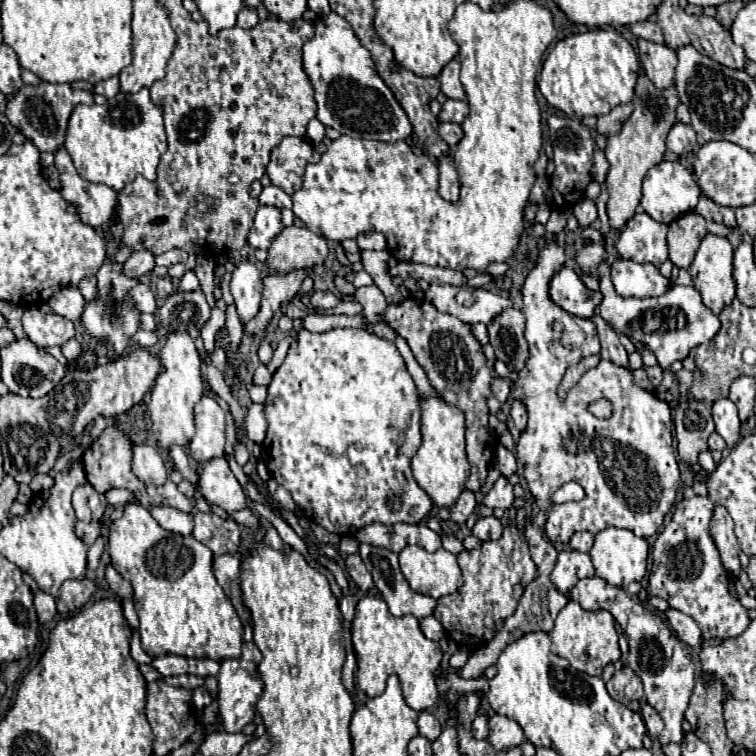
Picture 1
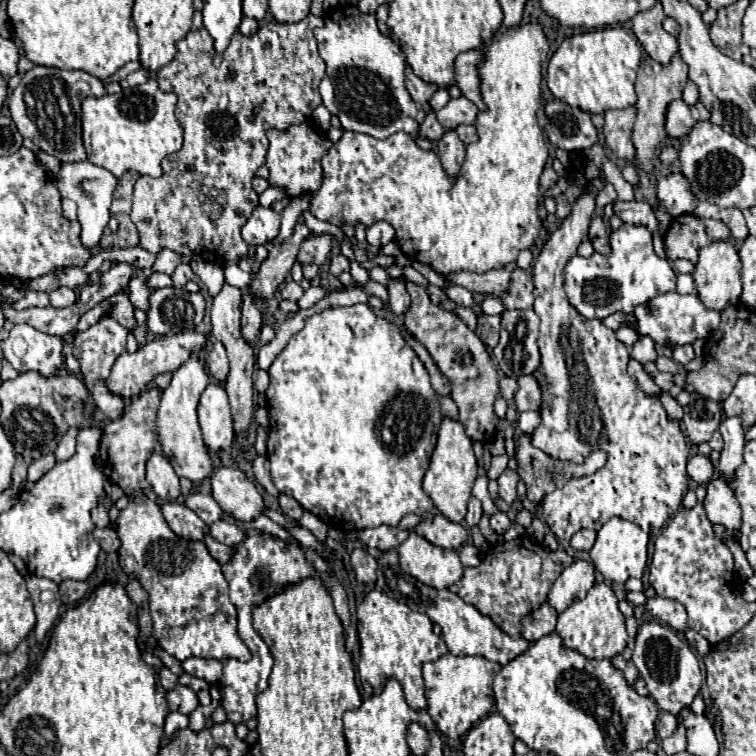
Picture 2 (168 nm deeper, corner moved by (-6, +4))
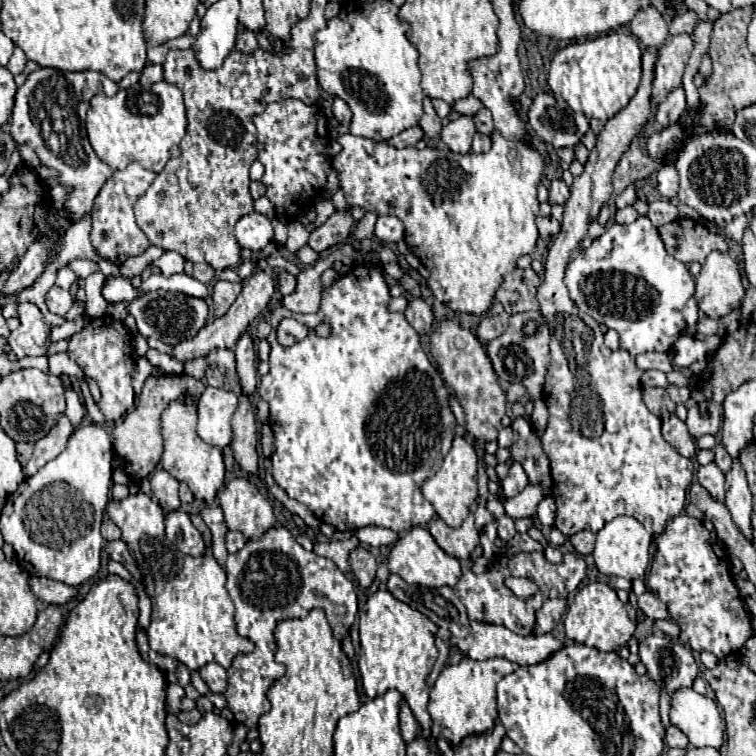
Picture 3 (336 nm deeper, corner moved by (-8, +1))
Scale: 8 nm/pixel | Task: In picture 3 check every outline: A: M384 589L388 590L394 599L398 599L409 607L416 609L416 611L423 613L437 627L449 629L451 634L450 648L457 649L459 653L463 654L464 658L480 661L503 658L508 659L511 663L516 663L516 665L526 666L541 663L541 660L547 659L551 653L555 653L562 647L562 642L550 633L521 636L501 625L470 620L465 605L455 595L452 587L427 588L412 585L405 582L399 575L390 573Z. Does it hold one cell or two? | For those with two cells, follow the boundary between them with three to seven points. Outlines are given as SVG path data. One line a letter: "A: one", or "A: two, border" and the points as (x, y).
A: one

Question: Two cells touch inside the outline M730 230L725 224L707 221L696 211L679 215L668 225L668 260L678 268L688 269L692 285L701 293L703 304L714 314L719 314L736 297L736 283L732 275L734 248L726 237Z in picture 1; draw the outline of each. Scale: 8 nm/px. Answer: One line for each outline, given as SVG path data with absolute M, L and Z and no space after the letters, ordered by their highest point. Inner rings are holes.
M696 211L679 215L668 225L668 260L678 268L689 269L705 236L716 234L726 237L730 230L725 224L707 221Z
M709 234L701 240L701 245L695 253L693 263L688 272L691 275L692 285L701 293L703 304L714 314L719 314L725 306L729 306L736 297L736 283L733 278L734 248L727 237Z

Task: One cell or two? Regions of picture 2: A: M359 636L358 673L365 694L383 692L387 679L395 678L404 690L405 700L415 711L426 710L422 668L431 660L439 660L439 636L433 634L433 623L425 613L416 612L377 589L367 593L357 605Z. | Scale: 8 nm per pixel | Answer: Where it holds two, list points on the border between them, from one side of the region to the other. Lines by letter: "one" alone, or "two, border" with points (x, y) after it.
A: one

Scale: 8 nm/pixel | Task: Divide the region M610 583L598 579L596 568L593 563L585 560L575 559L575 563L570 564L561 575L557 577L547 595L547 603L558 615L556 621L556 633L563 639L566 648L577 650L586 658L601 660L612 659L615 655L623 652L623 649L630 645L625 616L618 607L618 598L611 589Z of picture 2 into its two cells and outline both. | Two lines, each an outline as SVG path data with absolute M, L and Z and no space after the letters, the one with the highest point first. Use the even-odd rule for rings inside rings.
M575 559L561 575L557 577L547 595L547 603L559 615L573 602L582 600L587 591L596 584L598 575L593 563Z
M597 579L582 600L577 600L558 615L556 633L563 639L566 648L577 650L586 658L612 659L630 645L625 616L618 607L618 598L610 583Z

